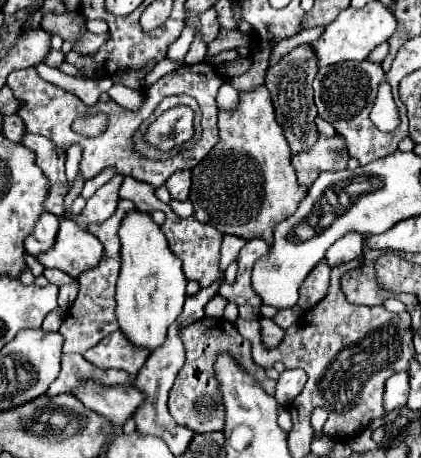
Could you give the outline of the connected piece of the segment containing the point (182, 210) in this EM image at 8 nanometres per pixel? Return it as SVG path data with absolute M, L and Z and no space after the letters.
M170 200L168 202L168 206L172 208L172 212L174 214L178 214L178 216L182 216L182 218L188 218L188 216L192 216L192 204L186 200L186 202L176 202L176 200Z

